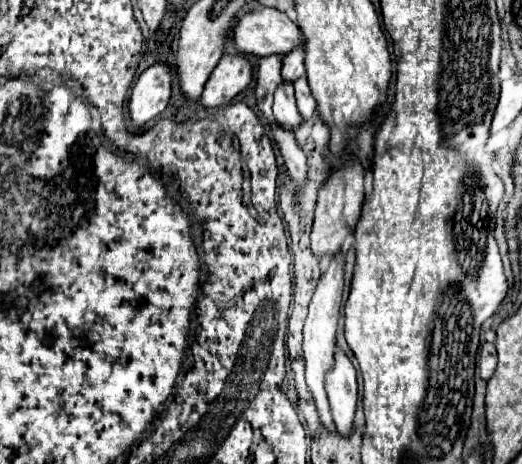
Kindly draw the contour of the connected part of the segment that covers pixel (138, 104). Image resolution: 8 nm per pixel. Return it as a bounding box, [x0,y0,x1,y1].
[129,62,171,128]

